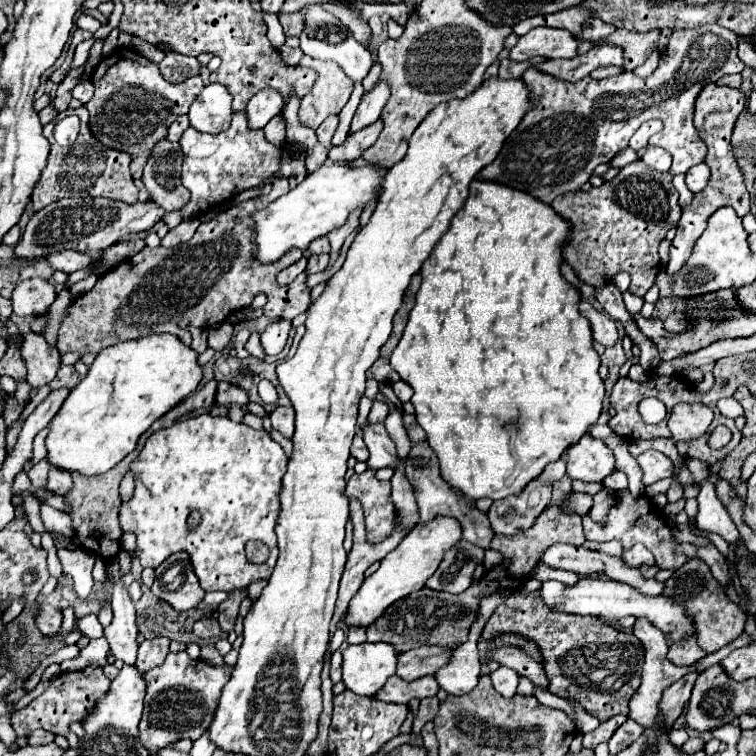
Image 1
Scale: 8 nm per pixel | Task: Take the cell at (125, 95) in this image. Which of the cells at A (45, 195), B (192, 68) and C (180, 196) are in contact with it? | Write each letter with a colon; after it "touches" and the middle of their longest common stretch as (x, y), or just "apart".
A: touches (105, 144)
B: touches (169, 81)
C: touches (149, 156)

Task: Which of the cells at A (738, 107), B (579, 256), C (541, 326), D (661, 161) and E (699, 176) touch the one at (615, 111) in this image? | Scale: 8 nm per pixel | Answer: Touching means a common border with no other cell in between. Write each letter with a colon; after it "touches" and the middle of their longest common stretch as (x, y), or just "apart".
A: touches (693, 116)
B: touches (564, 193)
C: touches (515, 189)
D: touches (667, 151)
E: touches (694, 165)

